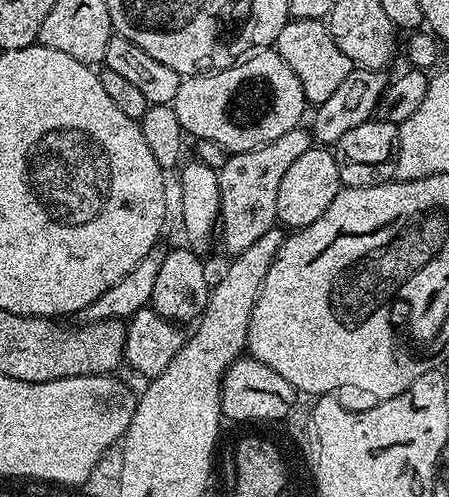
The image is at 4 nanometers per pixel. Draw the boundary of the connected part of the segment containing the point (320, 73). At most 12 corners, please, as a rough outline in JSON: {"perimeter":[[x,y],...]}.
{"perimeter":[[323,21],[280,24],[273,48],[305,99],[325,103],[351,74]]}

